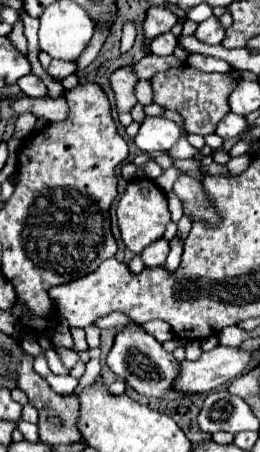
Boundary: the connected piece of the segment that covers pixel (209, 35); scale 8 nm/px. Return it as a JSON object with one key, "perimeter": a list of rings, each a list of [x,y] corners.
{"perimeter":[[[209,17],[203,23],[199,23],[199,27],[195,31],[195,37],[201,43],[221,43],[223,37],[225,37],[225,29],[219,25],[217,17]]]}

